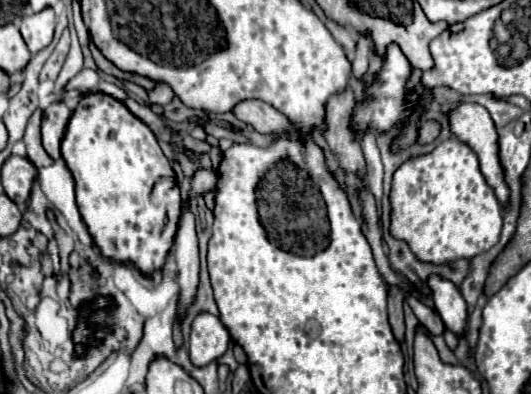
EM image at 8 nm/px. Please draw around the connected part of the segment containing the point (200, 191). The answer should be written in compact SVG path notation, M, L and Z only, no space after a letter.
M199 168L191 178L189 198L205 196L207 192L211 192L215 188L215 182L217 182L217 174L213 168Z

